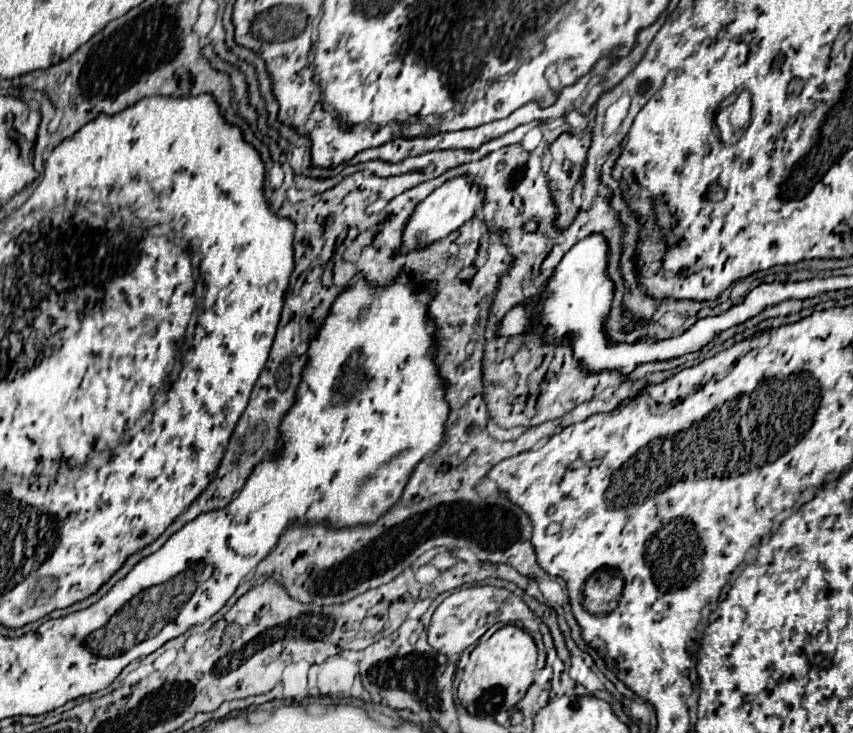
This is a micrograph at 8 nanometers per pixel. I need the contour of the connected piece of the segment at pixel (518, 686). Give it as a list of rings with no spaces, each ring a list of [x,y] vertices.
[[[505,625],[497,629],[485,643],[479,643],[471,653],[473,663],[469,669],[465,669],[457,697],[461,705],[471,715],[495,715],[501,709],[509,711],[517,705],[517,701],[523,699],[529,685],[533,683],[535,665],[537,665],[537,647],[533,637],[517,627],[517,625]]]

